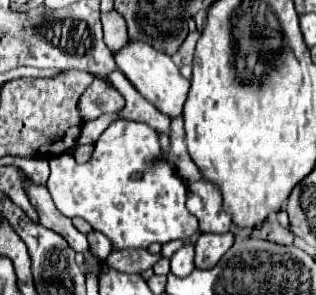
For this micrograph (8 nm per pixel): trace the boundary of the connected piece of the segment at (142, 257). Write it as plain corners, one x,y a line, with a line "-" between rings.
115,249
109,253
105,263
115,271
141,273
145,269
151,269
159,259
161,255
151,255
147,249

